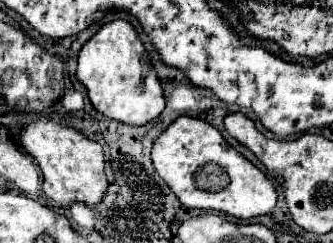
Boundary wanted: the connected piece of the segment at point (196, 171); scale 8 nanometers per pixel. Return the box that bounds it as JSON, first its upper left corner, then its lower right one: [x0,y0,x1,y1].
[151,117,277,219]

